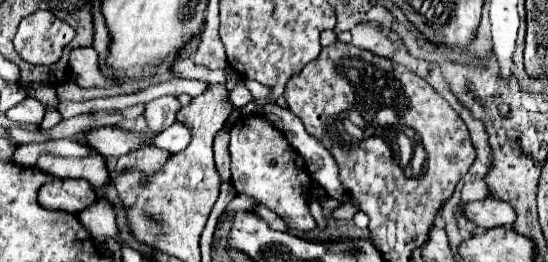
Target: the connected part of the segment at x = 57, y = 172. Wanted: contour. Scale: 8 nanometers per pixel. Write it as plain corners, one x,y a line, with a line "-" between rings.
90,153
86,157
70,157
70,159
42,155
36,161
36,169
50,173
54,177
82,177
90,181
90,185
94,187
102,187
110,177
108,163
104,157
100,157
100,153

